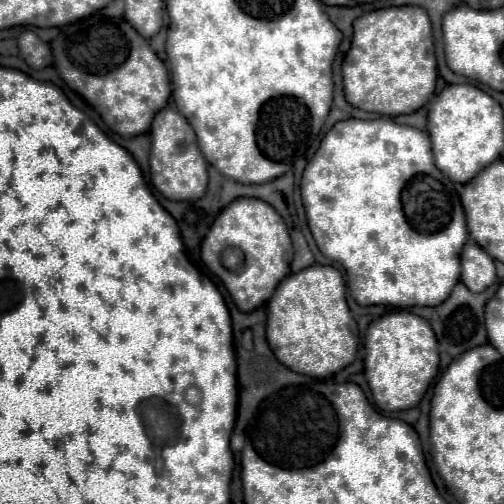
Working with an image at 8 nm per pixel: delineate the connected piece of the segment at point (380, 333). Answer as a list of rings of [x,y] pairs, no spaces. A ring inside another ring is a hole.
[[[392,312],[368,326],[364,374],[374,404],[384,412],[398,412],[416,406],[438,372],[438,342],[430,324],[412,312]]]

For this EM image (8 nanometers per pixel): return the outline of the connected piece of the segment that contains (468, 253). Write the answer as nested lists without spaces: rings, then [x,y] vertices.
[[[474,242],[464,246],[462,256],[462,282],[470,292],[482,292],[496,280],[494,260]]]

